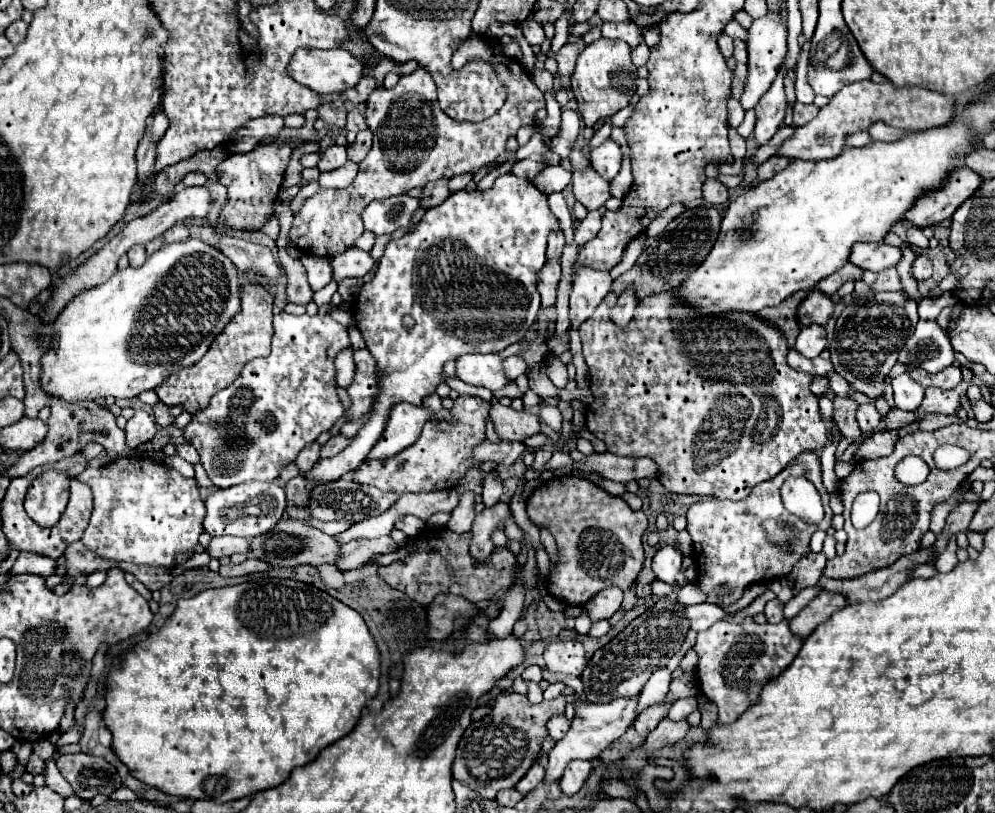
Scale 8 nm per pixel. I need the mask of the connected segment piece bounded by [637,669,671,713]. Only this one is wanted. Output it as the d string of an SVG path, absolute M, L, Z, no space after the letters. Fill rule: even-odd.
M659 669L651 675L647 685L643 687L637 703L637 713L641 713L647 707L661 705L667 699L669 693L669 683L671 683L671 673L667 669Z

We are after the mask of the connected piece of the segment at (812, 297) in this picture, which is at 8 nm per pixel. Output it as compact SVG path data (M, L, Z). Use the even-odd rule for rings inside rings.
M813 289L805 301L799 305L799 311L797 311L797 317L799 317L799 325L805 327L809 323L819 323L819 325L825 325L831 315L835 311L835 303L829 295L821 293L819 289Z

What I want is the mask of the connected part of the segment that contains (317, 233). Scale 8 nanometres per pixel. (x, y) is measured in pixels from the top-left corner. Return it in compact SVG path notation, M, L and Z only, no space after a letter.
M469 37L451 57L451 67L453 69L461 69L467 63L481 59L485 63L493 65L493 71L497 75L497 79L505 85L507 89L507 99L505 105L491 115L485 121L473 123L473 121L457 121L451 119L447 113L441 111L439 103L437 103L437 91L435 91L435 81L431 77L431 73L423 67L419 67L417 71L403 75L399 79L399 83L393 89L375 89L369 99L367 99L367 127L373 131L373 147L369 151L369 155L361 161L359 165L359 173L355 177L355 181L345 187L345 189L323 189L319 193L315 193L313 197L305 199L301 209L293 215L293 225L289 231L289 243L293 243L297 249L301 249L303 253L311 253L317 257L327 257L333 259L341 253L345 253L345 249L353 247L355 241L363 235L365 227L363 227L363 219L361 213L363 209L377 197L393 197L393 195L403 195L413 187L425 187L429 181L437 181L439 177L455 177L459 173L465 171L477 171L479 167L495 161L495 157L499 153L503 153L505 149L505 141L507 137L515 135L517 129L521 125L531 125L535 123L535 111L539 107L545 107L545 97L539 91L539 87L533 83L531 75L521 67L519 61L513 61L509 57L503 55L501 51L501 43L491 41L493 45L489 45L489 39L483 37Z

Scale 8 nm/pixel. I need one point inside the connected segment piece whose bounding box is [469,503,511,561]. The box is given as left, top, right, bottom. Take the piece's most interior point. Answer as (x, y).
(489, 520)

